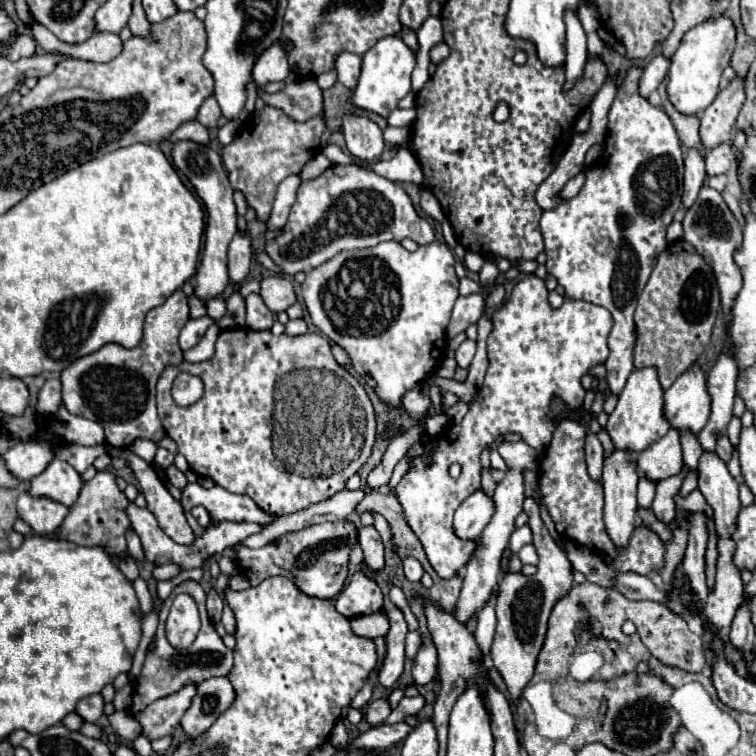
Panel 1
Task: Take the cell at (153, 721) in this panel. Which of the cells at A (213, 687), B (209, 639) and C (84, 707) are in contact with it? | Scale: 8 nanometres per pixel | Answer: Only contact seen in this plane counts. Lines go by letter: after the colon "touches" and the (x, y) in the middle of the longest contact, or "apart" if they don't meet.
A: touches (183, 713)
B: touches (150, 703)
C: apart

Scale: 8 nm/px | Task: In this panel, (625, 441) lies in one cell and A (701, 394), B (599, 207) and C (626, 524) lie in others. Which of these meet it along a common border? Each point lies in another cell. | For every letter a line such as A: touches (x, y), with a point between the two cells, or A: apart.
A: touches (663, 410)
B: touches (626, 381)
C: touches (625, 448)

